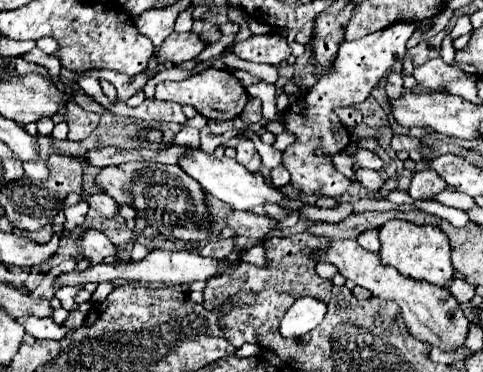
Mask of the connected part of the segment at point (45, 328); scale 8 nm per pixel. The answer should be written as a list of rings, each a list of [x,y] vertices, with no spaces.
[[[23,318],[23,320],[17,320],[19,324],[25,326],[25,332],[35,336],[35,338],[63,338],[69,330],[65,326],[59,326],[55,324],[51,318]]]

